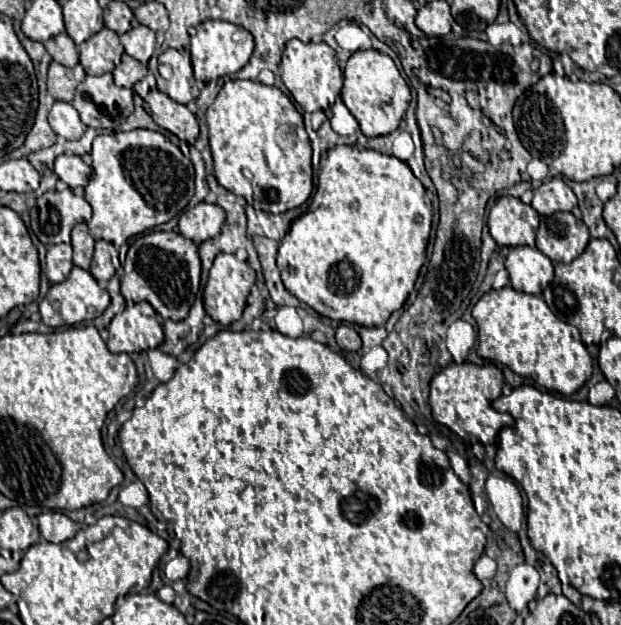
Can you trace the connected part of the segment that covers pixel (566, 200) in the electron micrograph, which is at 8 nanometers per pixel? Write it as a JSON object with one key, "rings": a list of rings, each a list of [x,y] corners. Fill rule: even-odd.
{"rings":[[[552,178],[534,190],[532,208],[540,216],[550,216],[554,212],[570,212],[576,206],[576,196],[562,178]]]}

